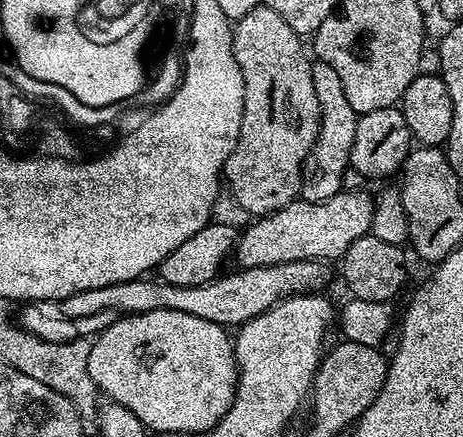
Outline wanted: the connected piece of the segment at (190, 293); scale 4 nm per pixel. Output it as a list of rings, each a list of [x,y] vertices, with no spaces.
[[[316,259],[291,261],[270,267],[246,267],[236,269],[230,275],[222,273],[194,287],[171,285],[153,277],[142,277],[123,281],[119,285],[107,285],[103,289],[87,289],[66,299],[35,299],[26,302],[22,306],[25,308],[21,311],[20,326],[34,339],[71,342],[73,339],[96,336],[128,315],[151,313],[151,309],[167,309],[191,313],[191,317],[203,317],[203,321],[215,321],[220,327],[236,329],[289,295],[320,292],[325,283],[325,267],[324,262]]]

